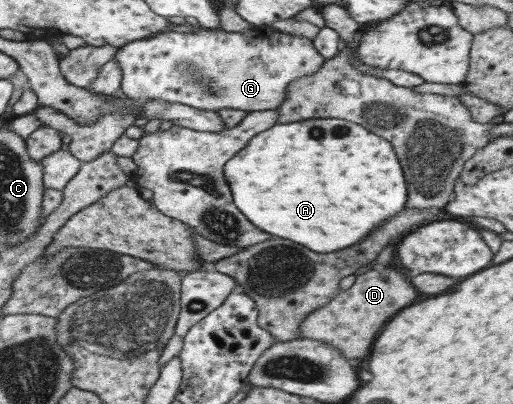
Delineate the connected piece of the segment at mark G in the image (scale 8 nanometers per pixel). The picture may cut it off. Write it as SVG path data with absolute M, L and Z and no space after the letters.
M268 25L253 26L242 32L199 29L193 33L179 33L165 30L153 37L126 43L116 50L112 58L121 70L119 90L126 97L157 99L207 111L233 108L248 113L275 110L285 97L287 84L313 74L325 61L321 54L317 54L309 38L282 34Z

